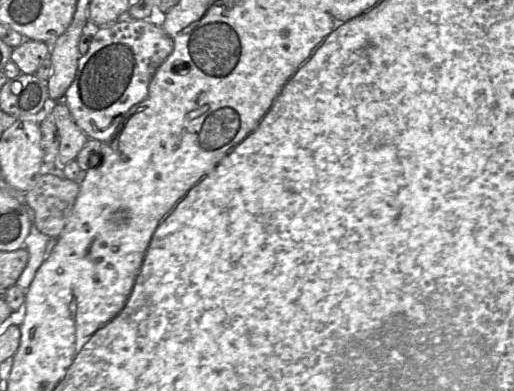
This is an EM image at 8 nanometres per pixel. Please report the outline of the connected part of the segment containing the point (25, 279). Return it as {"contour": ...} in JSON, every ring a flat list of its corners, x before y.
{"contour":[[25,205,25,211,31,223,31,228,28,236,24,240,24,248,29,253,28,263,19,277,16,285,22,290,27,291,30,287,37,270,44,262,44,253,46,245,51,237,41,233,35,225,35,215,32,208]]}

